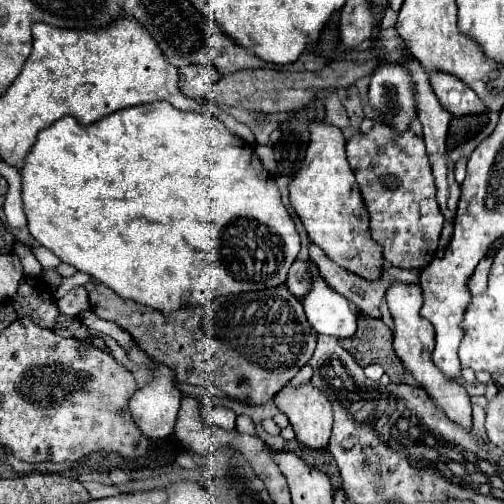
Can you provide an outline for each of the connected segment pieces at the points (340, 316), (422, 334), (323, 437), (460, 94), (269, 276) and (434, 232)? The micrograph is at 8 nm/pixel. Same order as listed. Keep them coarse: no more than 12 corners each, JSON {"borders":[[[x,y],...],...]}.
{"borders":[[[313,262],[313,288],[303,298],[317,334],[353,338],[355,310],[329,288]],[[393,284],[393,348],[435,406],[471,430],[471,398],[445,378],[433,354],[435,330],[421,318],[423,290]],[[313,384],[285,386],[275,402],[295,438],[325,450],[333,410]],[[429,74],[439,102],[453,116],[489,110],[455,76]],[[211,112],[37,134],[27,228],[163,314],[285,284],[295,222]],[[375,122],[347,160],[385,262],[423,270],[445,222],[423,138]]]}

